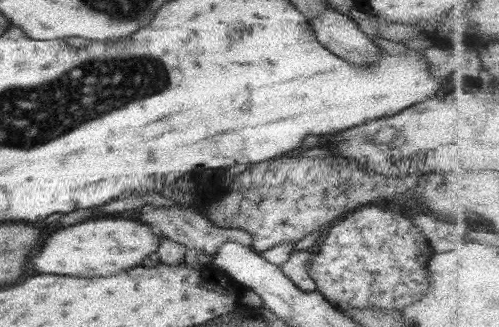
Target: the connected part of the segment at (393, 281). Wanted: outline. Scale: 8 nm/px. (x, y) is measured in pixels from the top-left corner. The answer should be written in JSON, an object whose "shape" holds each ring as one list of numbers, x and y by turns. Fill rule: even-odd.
{"shape":[[363,206,354,209,319,238,318,252,311,256,307,272,315,290,337,309,400,309,416,303,428,289,426,265,430,257,432,249,428,241,414,231,408,219,392,212,390,207]]}

